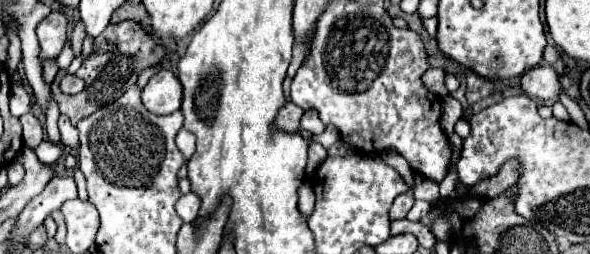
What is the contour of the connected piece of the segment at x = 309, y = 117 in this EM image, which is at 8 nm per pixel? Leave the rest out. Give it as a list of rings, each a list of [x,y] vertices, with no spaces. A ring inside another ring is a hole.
[[[311,109],[311,111],[305,111],[305,113],[303,113],[301,129],[309,131],[311,135],[321,135],[321,133],[325,131],[325,125],[323,125],[323,121],[319,119],[319,113],[317,113],[315,109]]]

